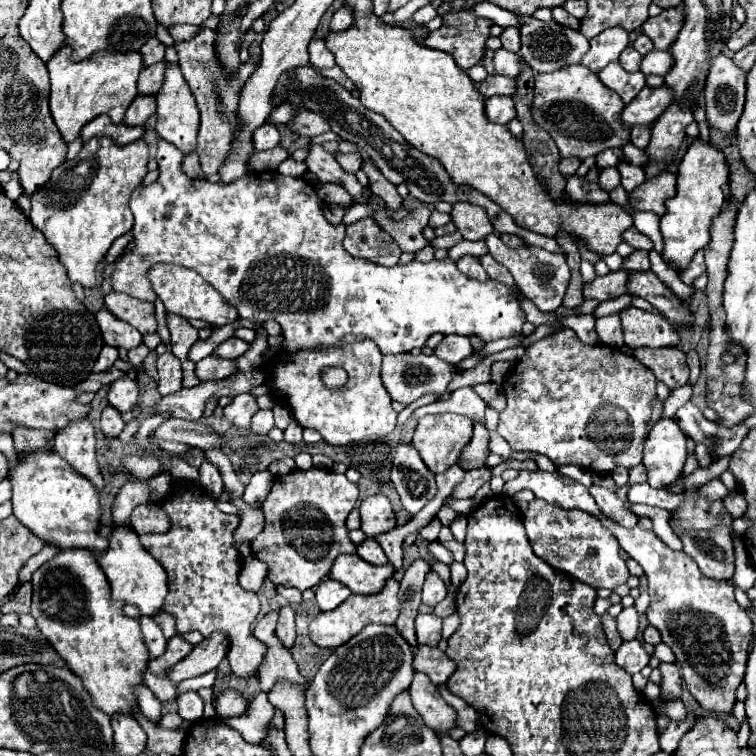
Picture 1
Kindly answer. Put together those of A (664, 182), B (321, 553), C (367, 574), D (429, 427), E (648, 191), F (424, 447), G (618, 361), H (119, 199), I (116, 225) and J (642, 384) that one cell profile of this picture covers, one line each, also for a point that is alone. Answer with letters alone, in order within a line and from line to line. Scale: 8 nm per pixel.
A E
B
C
D F
G J
H I

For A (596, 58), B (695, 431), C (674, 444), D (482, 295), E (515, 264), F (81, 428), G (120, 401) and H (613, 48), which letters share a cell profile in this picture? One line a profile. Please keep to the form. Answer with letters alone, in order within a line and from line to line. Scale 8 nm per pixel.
A H
B
C
D
E
F
G

